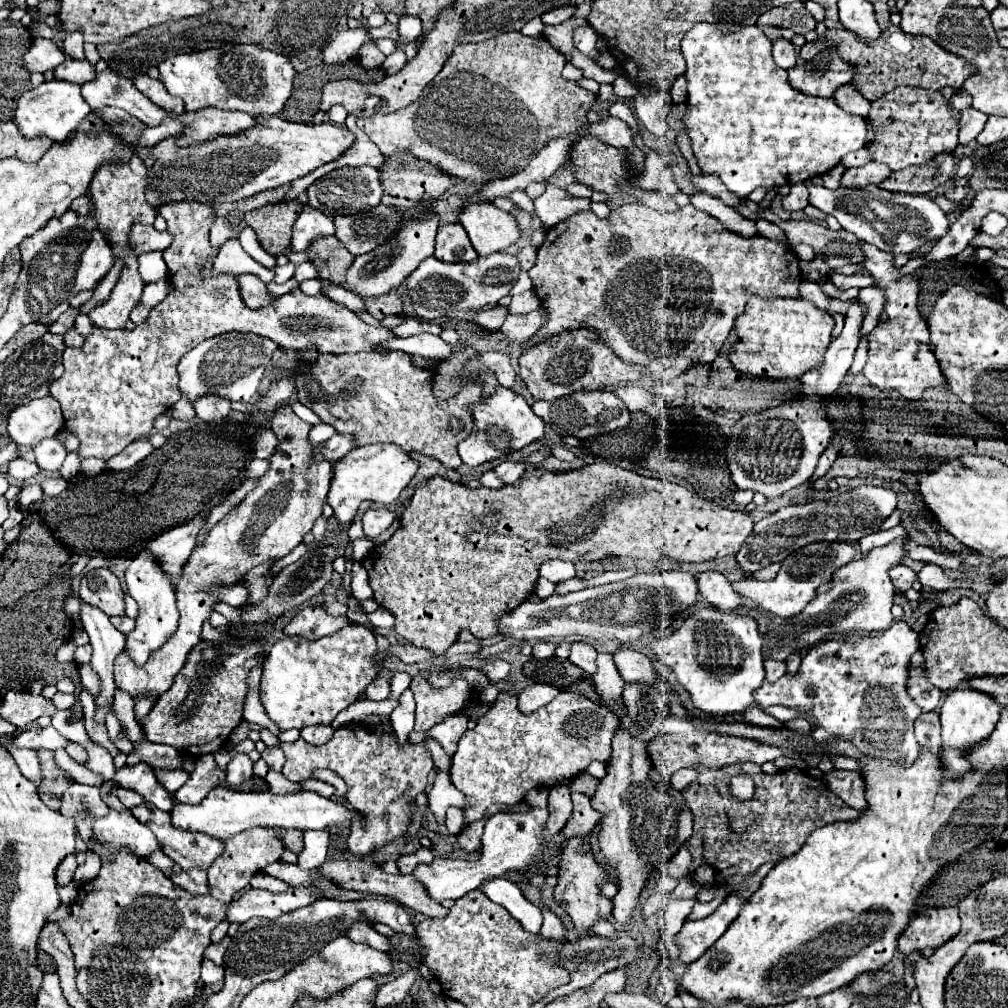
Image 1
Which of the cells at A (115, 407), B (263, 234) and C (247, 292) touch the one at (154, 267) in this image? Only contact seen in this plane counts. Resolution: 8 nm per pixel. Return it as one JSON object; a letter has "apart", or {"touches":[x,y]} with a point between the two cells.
{"A":{"touches":[166,264]},"B":"apart","C":"apart"}

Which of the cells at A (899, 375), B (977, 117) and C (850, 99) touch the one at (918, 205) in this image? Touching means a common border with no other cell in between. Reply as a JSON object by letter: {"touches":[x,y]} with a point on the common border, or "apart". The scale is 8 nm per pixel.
{"A":{"touches":[877,247]},"B":"apart","C":"apart"}

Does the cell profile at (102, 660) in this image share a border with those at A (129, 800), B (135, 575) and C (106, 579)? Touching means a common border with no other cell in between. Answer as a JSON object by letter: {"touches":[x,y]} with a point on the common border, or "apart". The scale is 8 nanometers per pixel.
{"A":"apart","B":{"touches":[124,642]},"C":{"touches":[97,608]}}

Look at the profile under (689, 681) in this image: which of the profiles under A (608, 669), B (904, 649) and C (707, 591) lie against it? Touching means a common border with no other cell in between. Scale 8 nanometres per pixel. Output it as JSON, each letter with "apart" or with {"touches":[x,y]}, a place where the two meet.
{"A":"apart","B":{"touches":[755,690]},"C":{"touches":[722,610]}}

